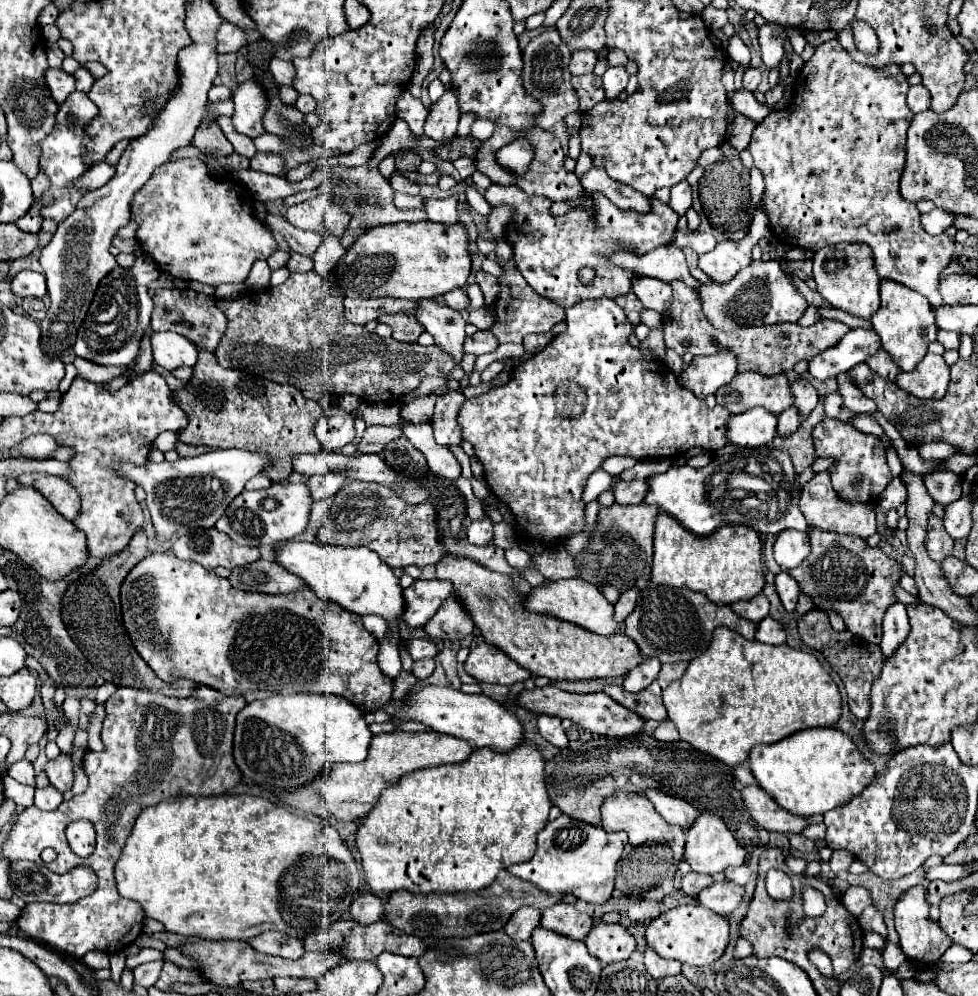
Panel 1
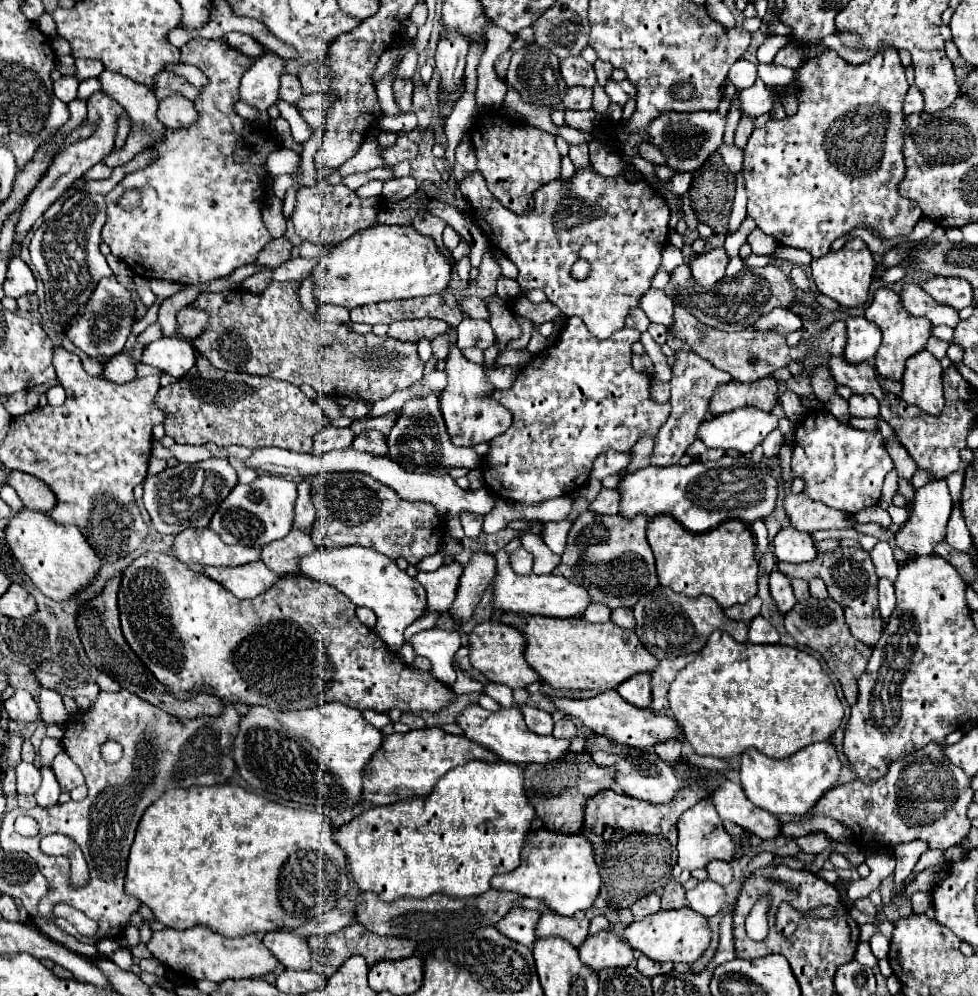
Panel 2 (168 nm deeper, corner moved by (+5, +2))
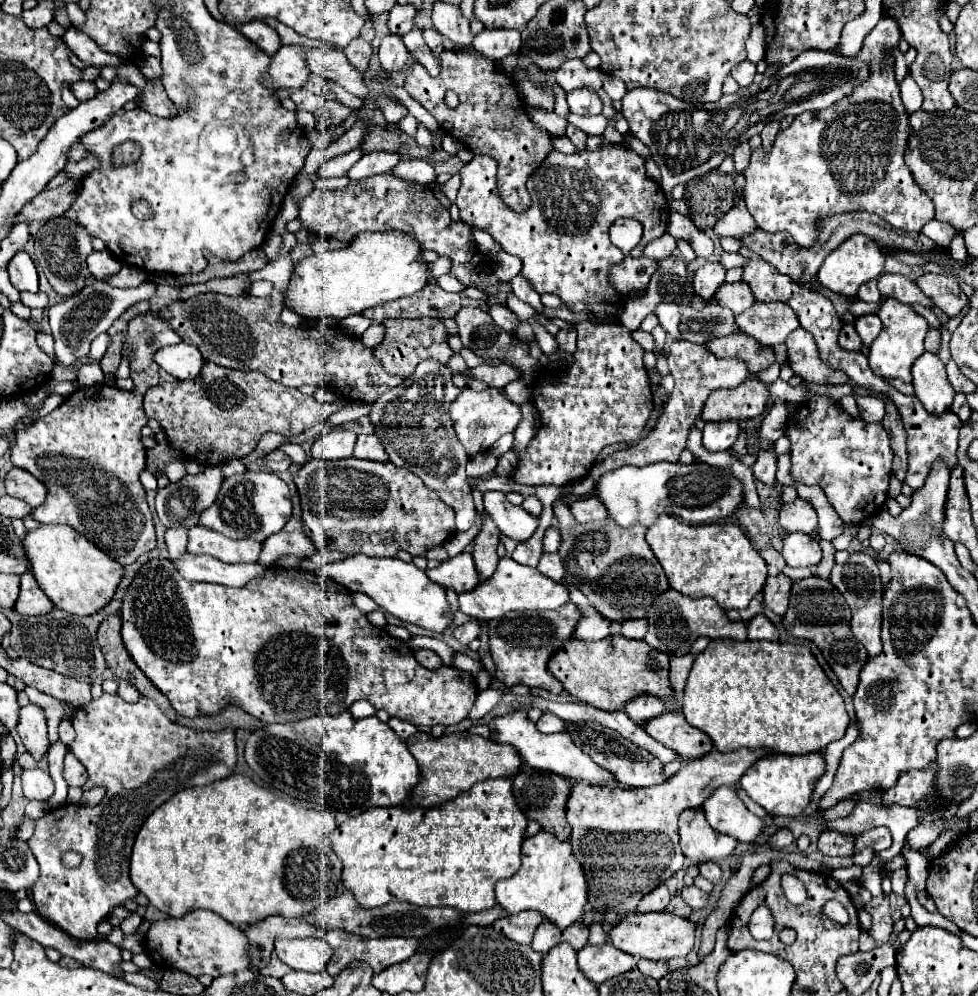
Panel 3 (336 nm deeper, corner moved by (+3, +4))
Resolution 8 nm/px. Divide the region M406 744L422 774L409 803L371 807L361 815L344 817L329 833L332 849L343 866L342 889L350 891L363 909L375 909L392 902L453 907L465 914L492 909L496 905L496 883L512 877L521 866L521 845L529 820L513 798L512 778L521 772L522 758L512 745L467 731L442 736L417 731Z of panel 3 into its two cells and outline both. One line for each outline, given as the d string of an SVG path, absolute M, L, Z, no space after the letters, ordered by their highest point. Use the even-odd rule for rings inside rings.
M417 731L406 740L412 756L416 758L422 778L411 793L409 803L430 808L454 799L460 793L469 791L475 783L487 779L513 778L523 768L523 760L516 749L509 744L497 743L464 731L464 733L446 733L435 736Z
M512 778L487 779L475 783L469 791L460 793L454 799L446 801L435 807L425 808L405 803L399 806L371 807L358 816L344 817L343 822L338 823L336 829L329 833L332 849L342 863L341 884L342 889L350 891L354 899L363 909L375 909L392 902L404 902L420 907L453 907L463 913L481 912L492 909L496 905L495 886L500 879L512 877L521 866L521 845L525 838L528 819L517 807L512 793Z

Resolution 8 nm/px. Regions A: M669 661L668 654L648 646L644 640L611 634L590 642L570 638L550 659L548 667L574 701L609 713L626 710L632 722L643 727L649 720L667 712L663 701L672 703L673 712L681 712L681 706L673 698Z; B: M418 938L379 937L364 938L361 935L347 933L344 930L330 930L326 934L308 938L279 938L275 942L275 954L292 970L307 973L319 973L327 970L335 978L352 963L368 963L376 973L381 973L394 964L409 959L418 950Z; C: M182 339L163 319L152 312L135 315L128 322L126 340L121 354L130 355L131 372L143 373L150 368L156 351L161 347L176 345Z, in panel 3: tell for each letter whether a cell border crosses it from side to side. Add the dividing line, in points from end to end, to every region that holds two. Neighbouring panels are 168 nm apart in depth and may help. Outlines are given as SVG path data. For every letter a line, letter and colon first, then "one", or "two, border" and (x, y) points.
A: two, border (662, 701), (655, 695), (639, 694), (624, 706), (625, 709)
B: two, border (323, 935), (332, 952), (326, 965), (327, 969)
C: one

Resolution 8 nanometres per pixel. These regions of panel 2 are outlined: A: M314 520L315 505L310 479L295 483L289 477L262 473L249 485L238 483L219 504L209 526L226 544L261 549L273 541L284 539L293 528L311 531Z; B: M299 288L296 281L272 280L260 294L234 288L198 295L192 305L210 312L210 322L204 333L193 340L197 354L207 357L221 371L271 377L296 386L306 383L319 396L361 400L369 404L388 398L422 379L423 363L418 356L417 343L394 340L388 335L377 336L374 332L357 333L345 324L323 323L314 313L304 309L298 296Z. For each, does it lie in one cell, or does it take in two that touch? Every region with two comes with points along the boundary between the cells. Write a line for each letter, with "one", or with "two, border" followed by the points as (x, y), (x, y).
A: two, border (297, 483), (294, 505), (293, 527)
B: one

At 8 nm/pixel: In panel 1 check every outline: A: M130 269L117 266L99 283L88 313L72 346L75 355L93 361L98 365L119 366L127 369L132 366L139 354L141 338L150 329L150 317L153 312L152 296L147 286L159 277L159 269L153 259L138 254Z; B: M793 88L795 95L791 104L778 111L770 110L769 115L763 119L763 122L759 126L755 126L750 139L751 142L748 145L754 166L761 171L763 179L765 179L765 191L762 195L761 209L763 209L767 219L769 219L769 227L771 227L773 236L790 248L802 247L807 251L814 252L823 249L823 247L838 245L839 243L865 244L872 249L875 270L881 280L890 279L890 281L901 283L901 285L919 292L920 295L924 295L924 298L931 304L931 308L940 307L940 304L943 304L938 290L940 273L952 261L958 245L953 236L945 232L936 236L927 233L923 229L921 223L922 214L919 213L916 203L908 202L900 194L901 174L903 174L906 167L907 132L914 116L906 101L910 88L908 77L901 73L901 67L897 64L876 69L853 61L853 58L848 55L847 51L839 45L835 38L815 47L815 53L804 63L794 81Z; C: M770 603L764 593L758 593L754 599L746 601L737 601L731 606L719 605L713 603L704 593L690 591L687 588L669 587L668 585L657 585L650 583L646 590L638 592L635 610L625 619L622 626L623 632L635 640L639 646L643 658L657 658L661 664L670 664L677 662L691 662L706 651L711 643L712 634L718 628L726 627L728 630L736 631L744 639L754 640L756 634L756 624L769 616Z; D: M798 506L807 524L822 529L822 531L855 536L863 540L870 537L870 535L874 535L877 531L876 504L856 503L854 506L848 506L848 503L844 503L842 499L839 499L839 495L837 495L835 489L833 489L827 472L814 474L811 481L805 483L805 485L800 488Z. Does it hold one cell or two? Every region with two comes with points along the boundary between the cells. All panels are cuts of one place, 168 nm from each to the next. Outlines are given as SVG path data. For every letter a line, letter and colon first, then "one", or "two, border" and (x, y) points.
A: one
B: one
C: two, border (730, 606), (740, 617), (747, 618), (756, 623)
D: one

